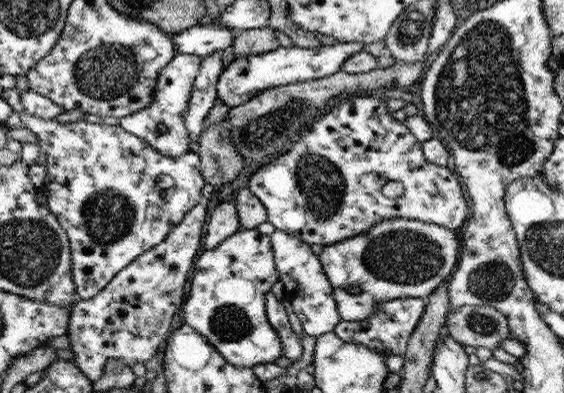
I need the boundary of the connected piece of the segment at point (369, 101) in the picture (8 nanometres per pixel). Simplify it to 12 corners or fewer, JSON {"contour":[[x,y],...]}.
{"contour":[[381,94],[337,99],[248,189],[329,246],[397,217],[459,231],[459,176]]}

